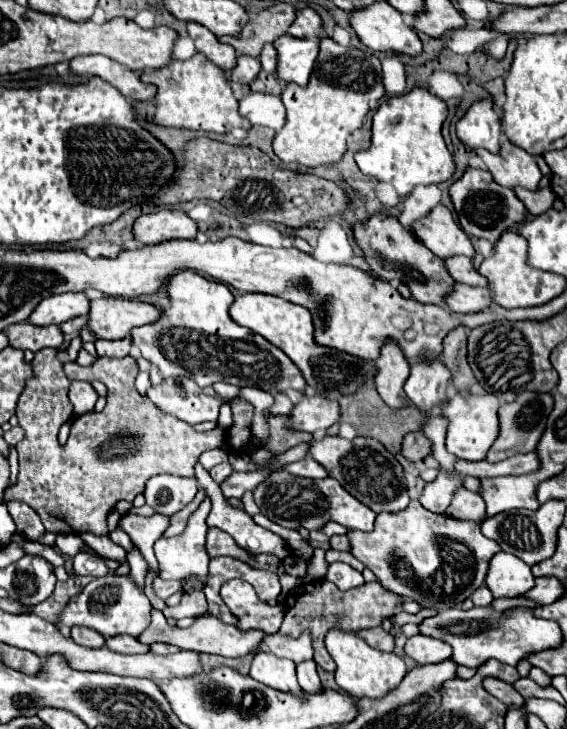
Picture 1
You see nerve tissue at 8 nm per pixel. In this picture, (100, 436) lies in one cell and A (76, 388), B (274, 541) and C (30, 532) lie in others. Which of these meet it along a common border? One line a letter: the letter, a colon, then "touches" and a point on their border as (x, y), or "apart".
A: touches (71, 402)
B: touches (194, 469)
C: touches (32, 510)

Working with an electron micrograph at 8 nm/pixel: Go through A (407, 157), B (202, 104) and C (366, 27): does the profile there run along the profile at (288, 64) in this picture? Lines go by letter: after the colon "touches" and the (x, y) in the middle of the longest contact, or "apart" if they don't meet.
A: apart
B: apart
C: apart

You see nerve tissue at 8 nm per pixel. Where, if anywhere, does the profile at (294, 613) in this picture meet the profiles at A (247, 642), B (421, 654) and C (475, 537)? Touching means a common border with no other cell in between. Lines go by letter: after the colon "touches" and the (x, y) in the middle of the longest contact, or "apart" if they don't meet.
A: apart
B: apart
C: touches (390, 591)

